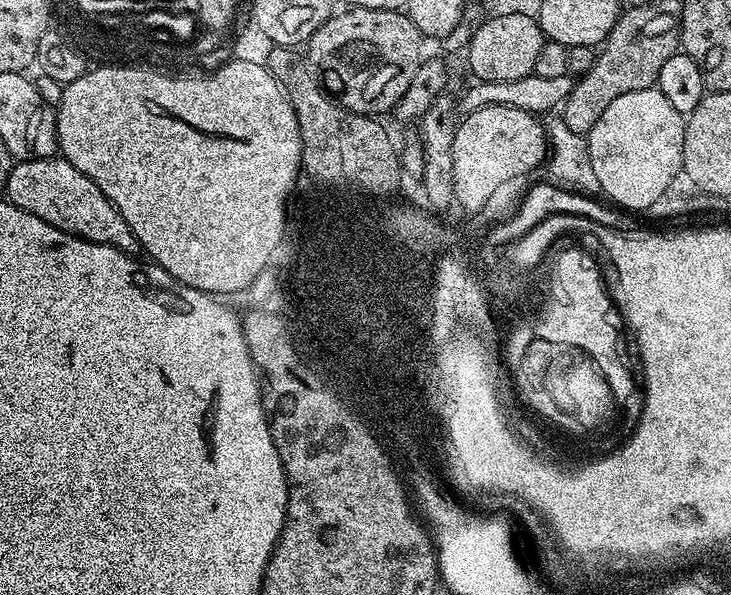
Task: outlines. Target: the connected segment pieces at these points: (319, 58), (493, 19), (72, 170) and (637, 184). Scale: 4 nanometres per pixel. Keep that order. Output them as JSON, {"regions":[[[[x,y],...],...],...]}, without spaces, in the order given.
{"regions":[[[[353,8],[348,12],[337,11],[307,40],[306,60],[314,69],[323,89],[340,101],[346,110],[363,116],[379,117],[379,112],[391,113],[396,103],[406,94],[410,82],[414,82],[414,70],[418,70],[422,53],[422,37],[418,26],[403,11],[395,8]]],[[[502,14],[501,16],[488,16],[485,24],[476,28],[472,41],[468,44],[468,68],[473,72],[477,81],[510,82],[514,78],[526,78],[534,73],[534,62],[538,62],[538,50],[542,50],[545,34],[540,28],[537,17],[526,14]]],[[[59,155],[37,160],[24,158],[13,163],[10,178],[2,192],[14,206],[42,218],[42,222],[50,222],[50,226],[66,234],[109,244],[129,254],[137,251],[138,245],[130,226],[126,226],[126,218],[118,214],[110,198],[106,198],[106,194],[102,194],[102,190],[98,190],[98,186],[94,186],[94,182],[90,182],[82,170]]],[[[651,87],[616,98],[587,134],[590,158],[601,193],[621,209],[647,211],[683,171],[685,123],[683,113],[670,106],[666,96],[657,88]]]]}

